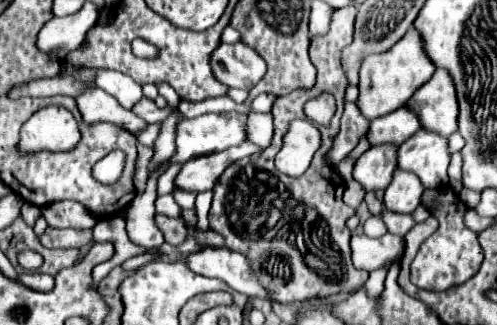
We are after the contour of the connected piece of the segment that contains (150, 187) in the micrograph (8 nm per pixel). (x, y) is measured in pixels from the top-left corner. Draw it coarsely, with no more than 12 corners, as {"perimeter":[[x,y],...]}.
{"perimeter":[[161,164],[136,194],[126,212],[128,238],[144,248],[164,242],[154,224],[157,179]]}

